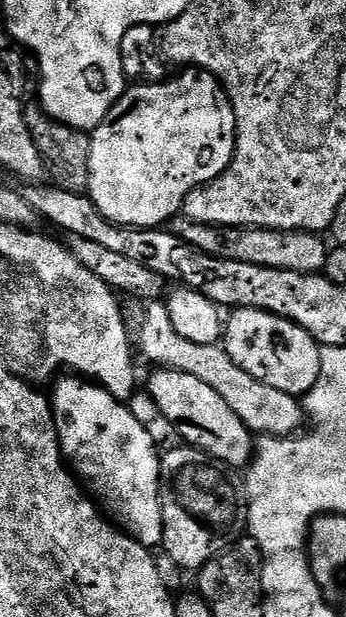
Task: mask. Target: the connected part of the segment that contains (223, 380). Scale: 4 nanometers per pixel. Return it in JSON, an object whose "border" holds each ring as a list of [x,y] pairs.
{"border":[[[150,301],[138,315],[138,331],[136,327],[136,347],[146,359],[158,363],[159,368],[180,373],[192,373],[192,377],[204,381],[214,392],[220,393],[244,421],[246,428],[258,437],[290,437],[303,430],[302,422],[307,422],[308,416],[303,404],[295,396],[280,393],[280,389],[272,389],[272,385],[264,385],[264,381],[256,381],[249,373],[244,373],[240,365],[228,357],[225,346],[213,343],[212,345],[196,345],[196,341],[188,341],[188,337],[180,337],[170,320],[170,314],[165,302]]]}

